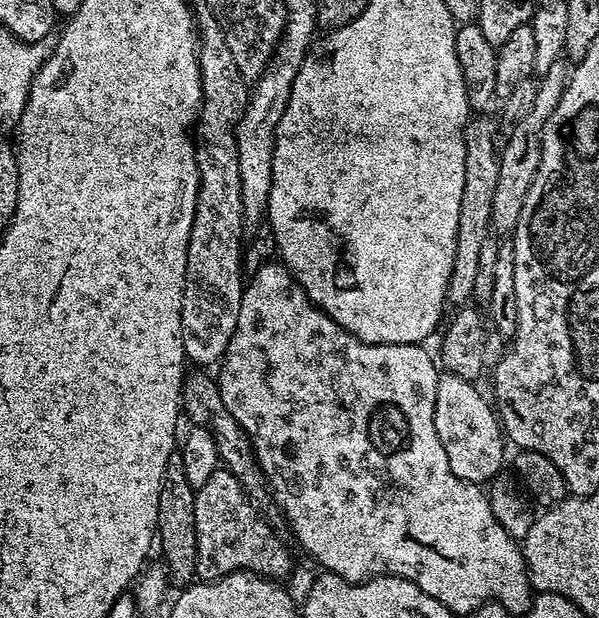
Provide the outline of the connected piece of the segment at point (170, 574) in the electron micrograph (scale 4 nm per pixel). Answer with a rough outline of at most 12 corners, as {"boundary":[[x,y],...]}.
{"boundary":[[182,452],[157,495],[157,545],[172,586],[196,580],[195,488]]}

